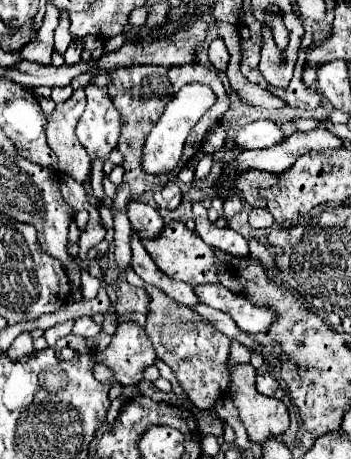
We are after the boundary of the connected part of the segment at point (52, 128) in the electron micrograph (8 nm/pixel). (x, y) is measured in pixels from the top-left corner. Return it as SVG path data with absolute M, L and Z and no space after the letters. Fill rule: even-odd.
M83 89L73 91L73 95L55 107L51 115L47 115L45 135L49 147L55 151L57 161L51 165L53 171L65 173L73 179L85 181L89 175L89 155L85 147L77 141L75 127L85 109L85 93Z

